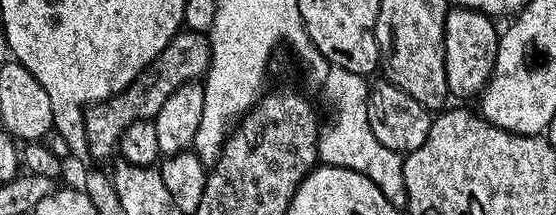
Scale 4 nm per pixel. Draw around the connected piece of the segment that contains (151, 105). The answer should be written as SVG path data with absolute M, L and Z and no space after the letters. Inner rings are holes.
M188 30L177 32L175 38L171 38L171 42L167 42L164 50L143 71L137 73L135 82L131 82L119 94L115 94L111 98L107 98L103 102L99 102L85 109L86 134L90 148L90 157L93 160L105 160L109 155L114 155L117 152L117 143L123 134L123 130L127 130L127 126L131 126L131 122L152 120L154 116L159 114L159 110L163 107L163 102L166 102L167 98L175 94L181 86L185 83L200 81L209 69L210 62L211 46L209 45L209 38L206 33L190 32Z

